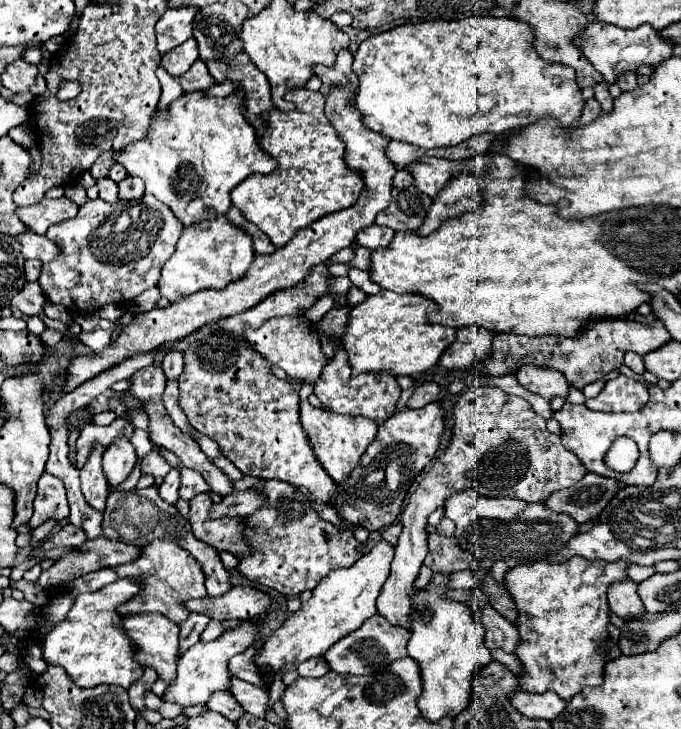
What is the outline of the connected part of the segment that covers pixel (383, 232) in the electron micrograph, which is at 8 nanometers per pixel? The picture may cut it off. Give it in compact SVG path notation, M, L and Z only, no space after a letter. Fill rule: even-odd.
M370 225L366 229L362 229L358 235L356 235L356 243L362 245L362 247L368 247L368 249L386 249L390 247L392 239L394 239L394 231L390 227L380 227L380 225Z

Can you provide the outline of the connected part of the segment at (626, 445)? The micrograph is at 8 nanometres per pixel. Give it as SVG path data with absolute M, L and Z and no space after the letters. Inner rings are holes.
M622 437L614 443L614 447L610 447L610 453L606 453L606 463L618 471L618 473L624 473L624 471L630 471L638 461L638 447L632 439L628 437Z

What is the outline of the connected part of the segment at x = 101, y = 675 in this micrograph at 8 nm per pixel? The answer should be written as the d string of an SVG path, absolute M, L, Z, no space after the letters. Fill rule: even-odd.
M118 579L100 591L78 595L68 617L44 635L44 659L52 665L64 667L78 687L114 683L128 689L144 673L144 667L136 661L138 651L132 649L132 639L126 635L126 629L122 629L124 617L116 609L136 597L138 591L138 579Z

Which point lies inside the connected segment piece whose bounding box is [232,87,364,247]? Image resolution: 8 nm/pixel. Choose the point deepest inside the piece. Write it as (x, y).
(311, 180)

